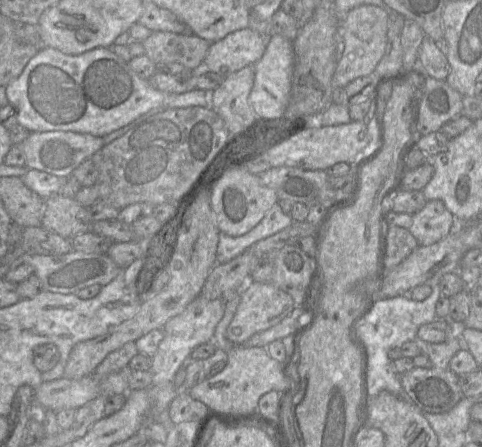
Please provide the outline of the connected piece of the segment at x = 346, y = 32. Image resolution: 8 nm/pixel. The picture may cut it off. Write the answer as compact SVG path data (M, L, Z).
M361 5L351 9L339 24L344 50L332 79L333 89L345 88L350 82L371 75L382 59L387 45L388 12L375 5Z

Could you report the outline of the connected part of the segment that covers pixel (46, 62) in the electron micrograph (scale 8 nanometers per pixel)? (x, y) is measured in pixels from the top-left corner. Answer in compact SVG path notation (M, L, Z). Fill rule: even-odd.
M43 47L29 60L22 73L6 86L8 101L17 111L17 122L30 133L72 131L97 137L104 137L150 109L163 105L167 95L153 87L149 79L139 77L127 62L108 47L94 48L79 55Z

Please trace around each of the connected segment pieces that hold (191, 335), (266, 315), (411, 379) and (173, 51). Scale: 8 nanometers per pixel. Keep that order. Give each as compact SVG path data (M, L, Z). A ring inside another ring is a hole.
M202 296L195 298L180 314L171 318L163 327L163 339L151 358L149 371L152 373L152 386L174 381L181 367L186 366L192 351L199 345L212 342L214 330L224 313L224 301L208 300Z
M249 280L227 327L227 338L243 345L252 335L278 324L294 310L293 298L270 283Z
M418 368L400 376L403 389L423 413L445 413L464 396L458 377L449 368Z
M153 31L142 44L145 55L156 65L178 62L189 70L199 71L211 43L196 35Z

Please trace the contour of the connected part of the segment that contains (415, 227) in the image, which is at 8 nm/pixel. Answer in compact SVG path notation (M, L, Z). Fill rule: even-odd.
M430 200L413 215L409 228L419 246L429 246L444 239L457 228L455 216L441 200Z

